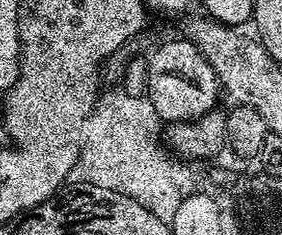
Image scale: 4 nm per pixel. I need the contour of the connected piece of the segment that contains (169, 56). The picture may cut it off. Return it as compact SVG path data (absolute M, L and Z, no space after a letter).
M184 39L165 41L153 54L148 54L149 101L154 105L162 122L191 121L214 108L217 93L222 92L215 71L197 47Z

